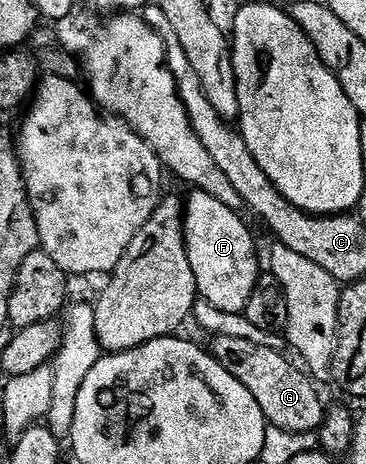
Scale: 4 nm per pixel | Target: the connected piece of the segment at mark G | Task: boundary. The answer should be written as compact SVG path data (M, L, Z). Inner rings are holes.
M233 335L212 336L210 341L211 356L225 367L225 371L229 371L229 375L233 375L233 379L237 379L237 383L249 387L249 395L257 399L257 407L261 407L268 425L294 433L314 434L318 430L323 422L325 404L315 390L316 382L298 364L295 366L290 356L249 343L249 339L233 339Z

